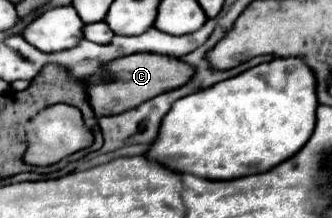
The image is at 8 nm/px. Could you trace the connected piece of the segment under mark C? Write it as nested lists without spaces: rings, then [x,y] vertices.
[[[143,52],[143,54],[131,54],[131,56],[115,60],[115,62],[109,62],[107,74],[111,76],[107,84],[105,82],[89,84],[89,102],[97,116],[121,114],[125,110],[137,108],[145,100],[151,100],[163,92],[181,88],[183,84],[187,84],[191,80],[191,76],[195,74],[195,68],[175,56]]]

